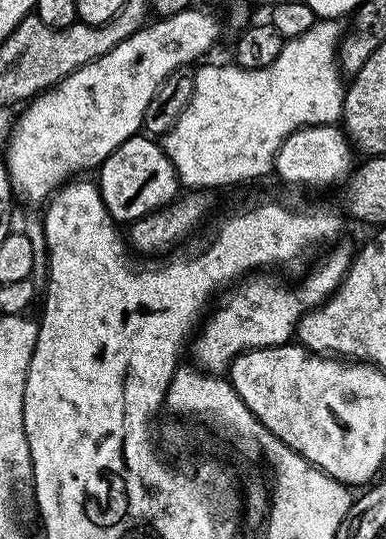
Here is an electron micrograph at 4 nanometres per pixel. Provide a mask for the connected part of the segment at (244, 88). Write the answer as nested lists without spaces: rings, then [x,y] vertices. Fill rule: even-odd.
[[[318,18],[317,23],[311,25],[311,29],[307,29],[307,33],[303,33],[297,39],[285,40],[279,57],[275,57],[275,61],[271,61],[271,65],[267,65],[263,69],[243,69],[236,65],[220,67],[217,63],[209,63],[206,67],[198,66],[196,68],[198,71],[194,70],[192,72],[193,92],[191,93],[191,101],[187,105],[187,109],[183,109],[179,121],[175,121],[173,128],[163,137],[165,156],[171,161],[178,180],[184,186],[186,183],[189,186],[186,188],[189,189],[209,189],[205,187],[225,187],[228,183],[245,183],[248,179],[261,179],[268,171],[270,174],[274,170],[279,149],[283,145],[283,141],[287,141],[287,137],[291,137],[291,133],[295,133],[300,127],[319,127],[336,124],[342,118],[345,106],[343,72],[337,62],[337,47],[341,43],[341,36],[343,34],[343,27],[340,27],[341,25],[335,19]]]

